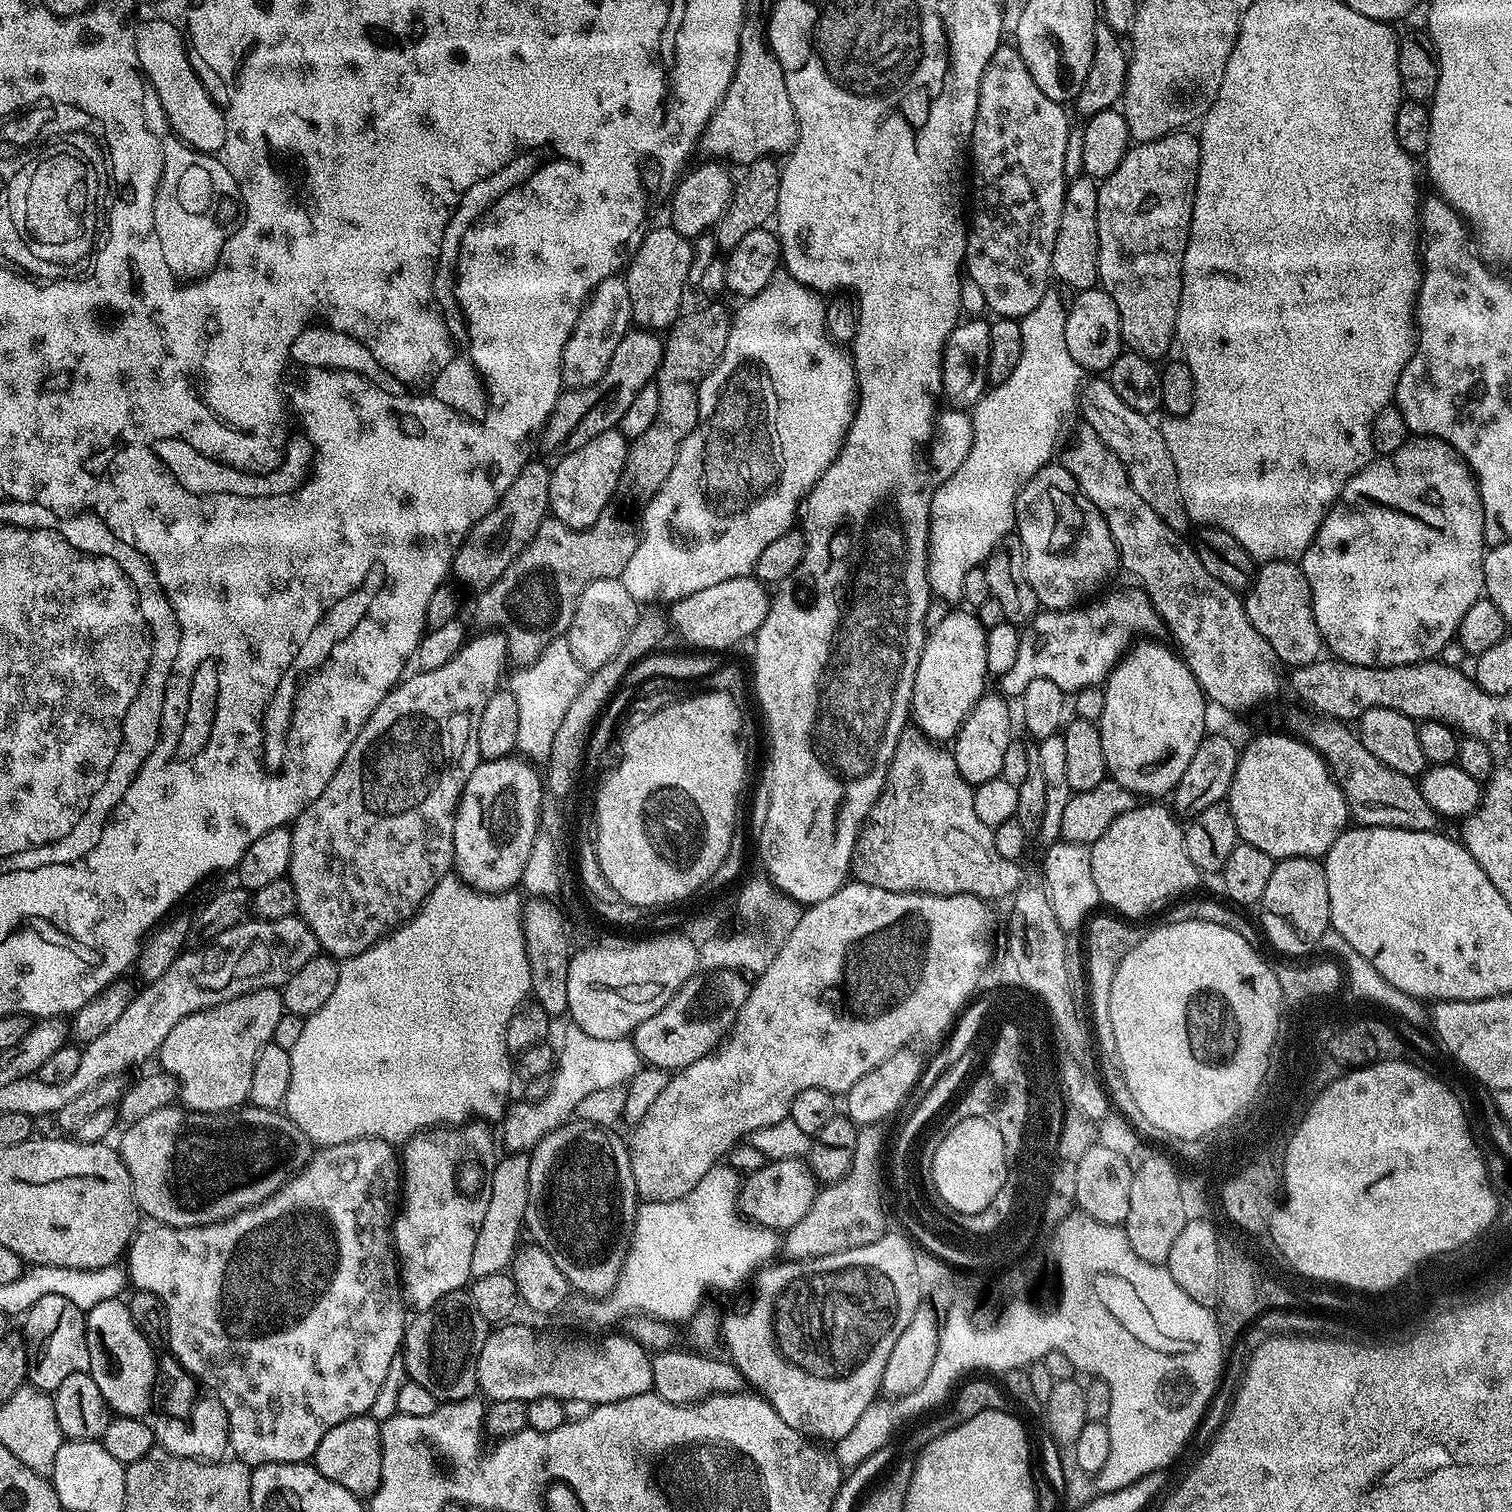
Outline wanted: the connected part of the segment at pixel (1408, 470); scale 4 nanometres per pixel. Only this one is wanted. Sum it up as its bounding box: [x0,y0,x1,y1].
[1298,435,1485,668]

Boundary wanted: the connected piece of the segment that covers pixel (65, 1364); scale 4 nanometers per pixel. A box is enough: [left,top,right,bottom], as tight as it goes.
[22,1294,90,1393]

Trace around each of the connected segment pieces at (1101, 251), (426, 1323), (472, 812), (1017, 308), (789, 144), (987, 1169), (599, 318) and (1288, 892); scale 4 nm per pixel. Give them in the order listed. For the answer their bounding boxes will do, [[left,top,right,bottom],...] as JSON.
[[1098,130,1200,362],[402,1290,490,1402],[454,754,546,892],[964,46,1070,320],[703,26,797,166],[933,1118,1007,1214],[560,274,633,392],[1258,856,1330,953]]

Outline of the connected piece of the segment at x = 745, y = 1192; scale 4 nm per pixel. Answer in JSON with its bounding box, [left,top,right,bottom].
[736,1160,818,1230]

